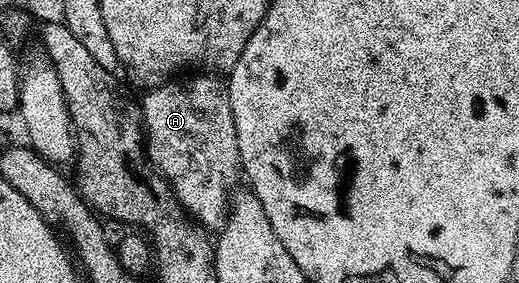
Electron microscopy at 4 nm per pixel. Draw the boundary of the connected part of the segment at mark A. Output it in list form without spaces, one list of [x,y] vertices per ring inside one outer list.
[[[200,72],[164,82],[147,91],[143,98],[142,121],[149,162],[168,181],[189,218],[205,231],[219,231],[230,217],[230,199],[237,189],[236,181],[242,178],[227,81],[211,72]]]

